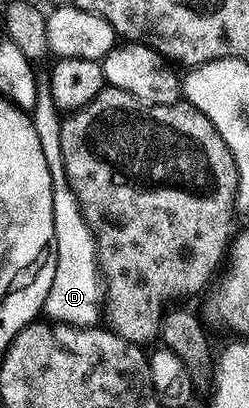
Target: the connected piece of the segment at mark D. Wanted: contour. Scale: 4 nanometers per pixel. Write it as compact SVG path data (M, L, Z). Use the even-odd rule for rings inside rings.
M44 80L37 85L36 103L30 112L34 132L38 132L38 144L42 144L42 156L50 168L50 184L54 200L54 240L56 241L56 263L54 284L46 292L45 319L66 326L94 326L102 318L102 278L98 273L96 241L80 212L80 205L66 180L62 144L60 143L61 113L52 100L52 83Z

